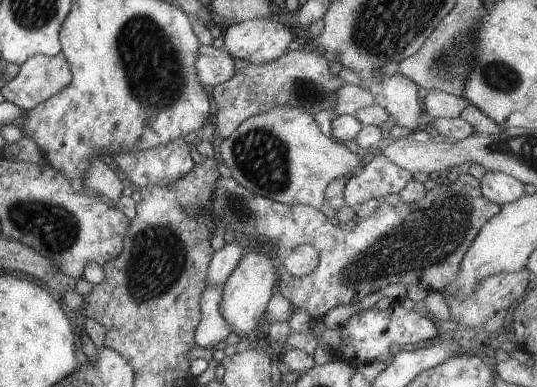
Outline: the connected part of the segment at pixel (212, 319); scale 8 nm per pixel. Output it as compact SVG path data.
M208 285L202 291L200 310L202 319L196 327L194 341L196 346L203 349L214 349L223 346L226 337L230 335L228 321L220 313L223 285Z

